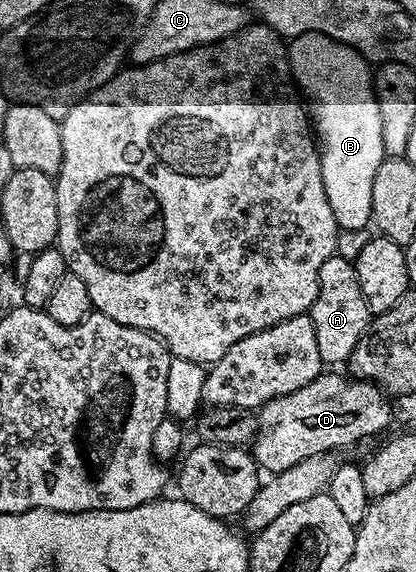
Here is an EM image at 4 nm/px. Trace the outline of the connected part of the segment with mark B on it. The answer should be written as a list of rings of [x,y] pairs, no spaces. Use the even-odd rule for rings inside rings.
[[[302,34],[291,39],[290,65],[292,77],[310,111],[320,151],[322,184],[326,186],[326,200],[330,200],[336,225],[341,231],[367,227],[372,220],[370,192],[374,192],[374,172],[378,172],[378,164],[386,157],[382,148],[382,118],[378,116],[374,78],[370,70],[368,74],[369,63],[343,42],[336,42],[324,34]]]

